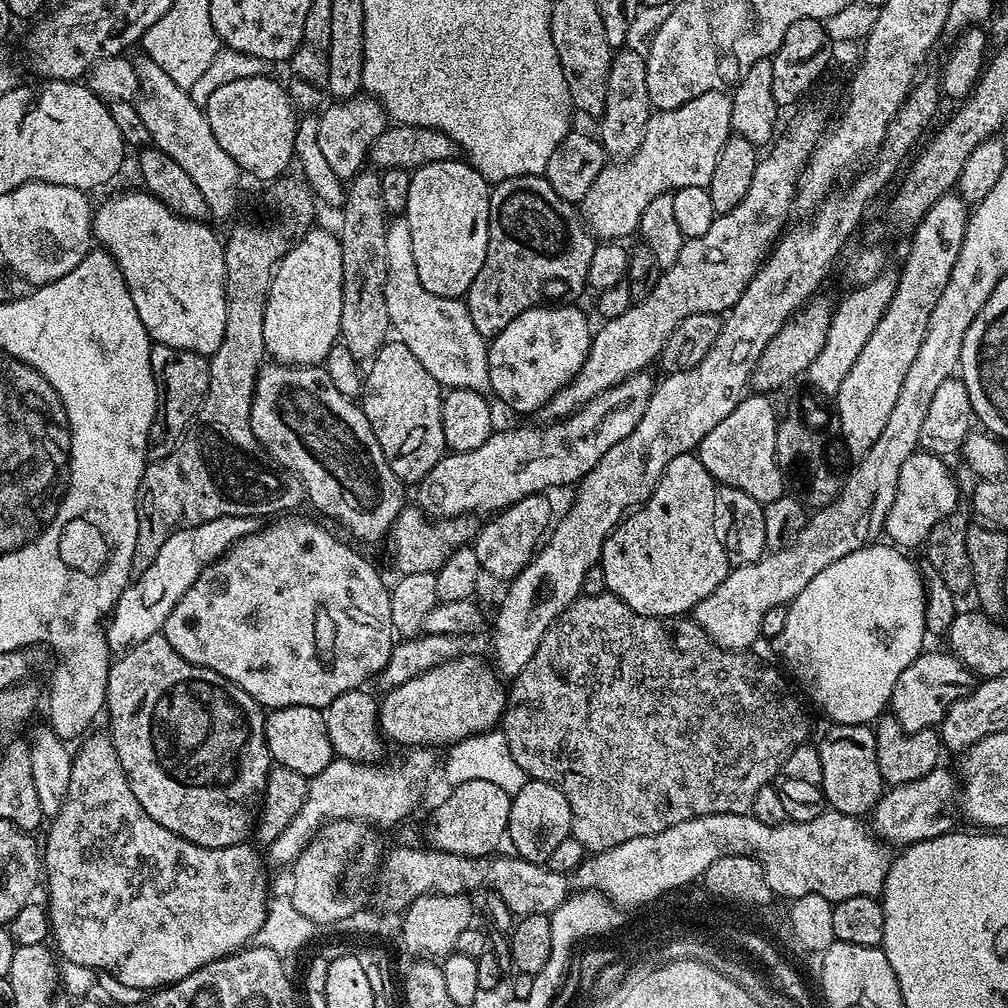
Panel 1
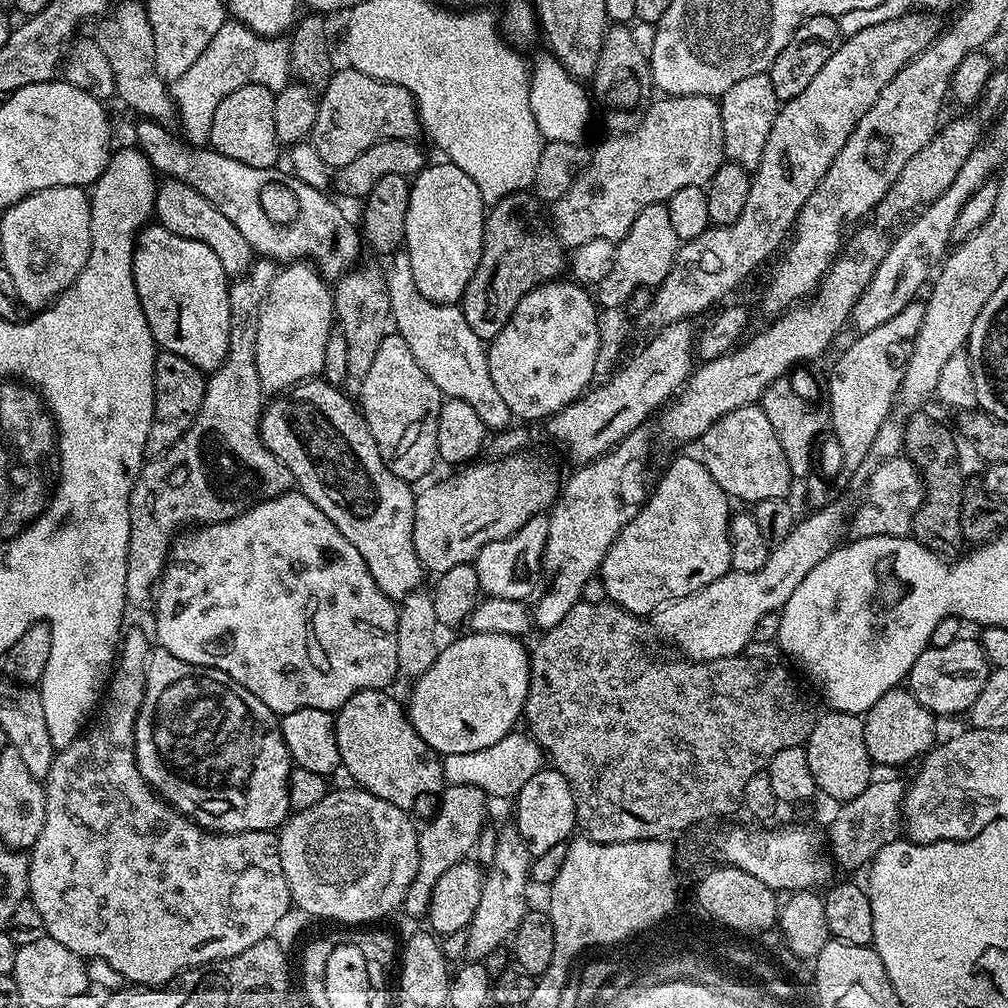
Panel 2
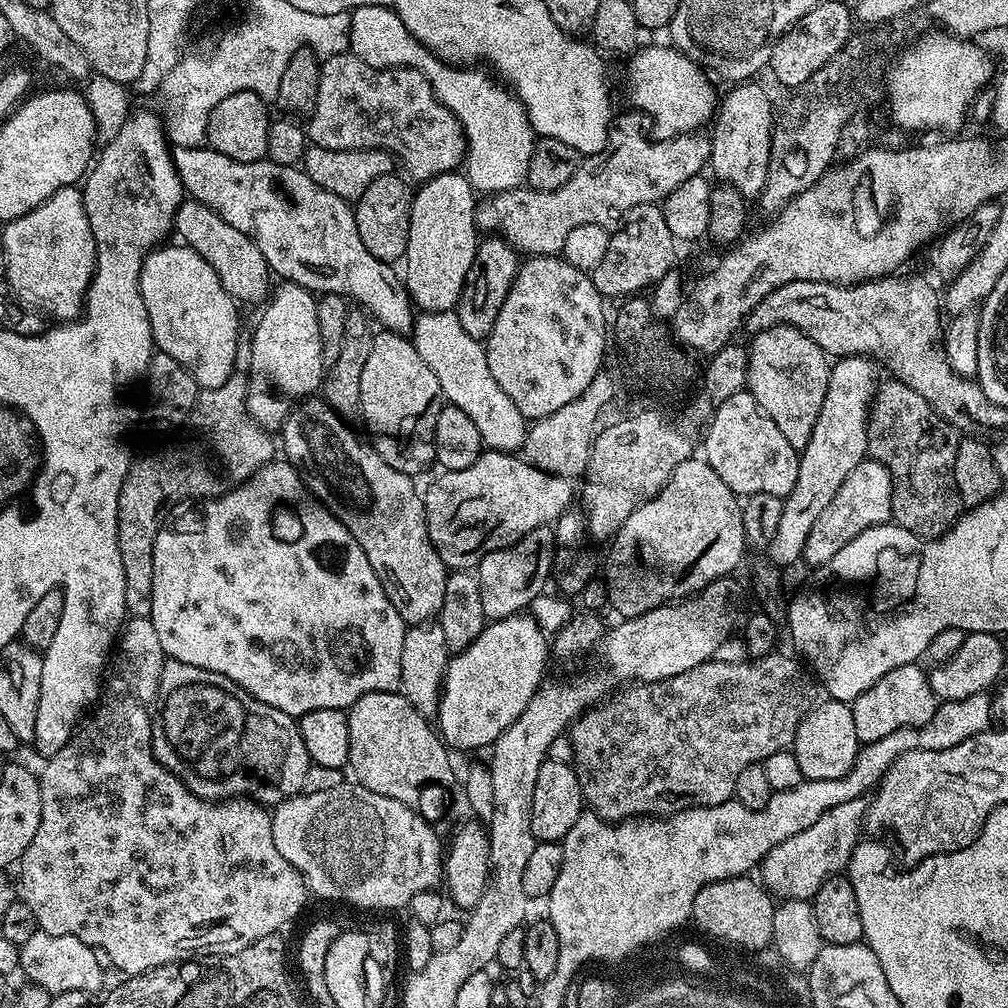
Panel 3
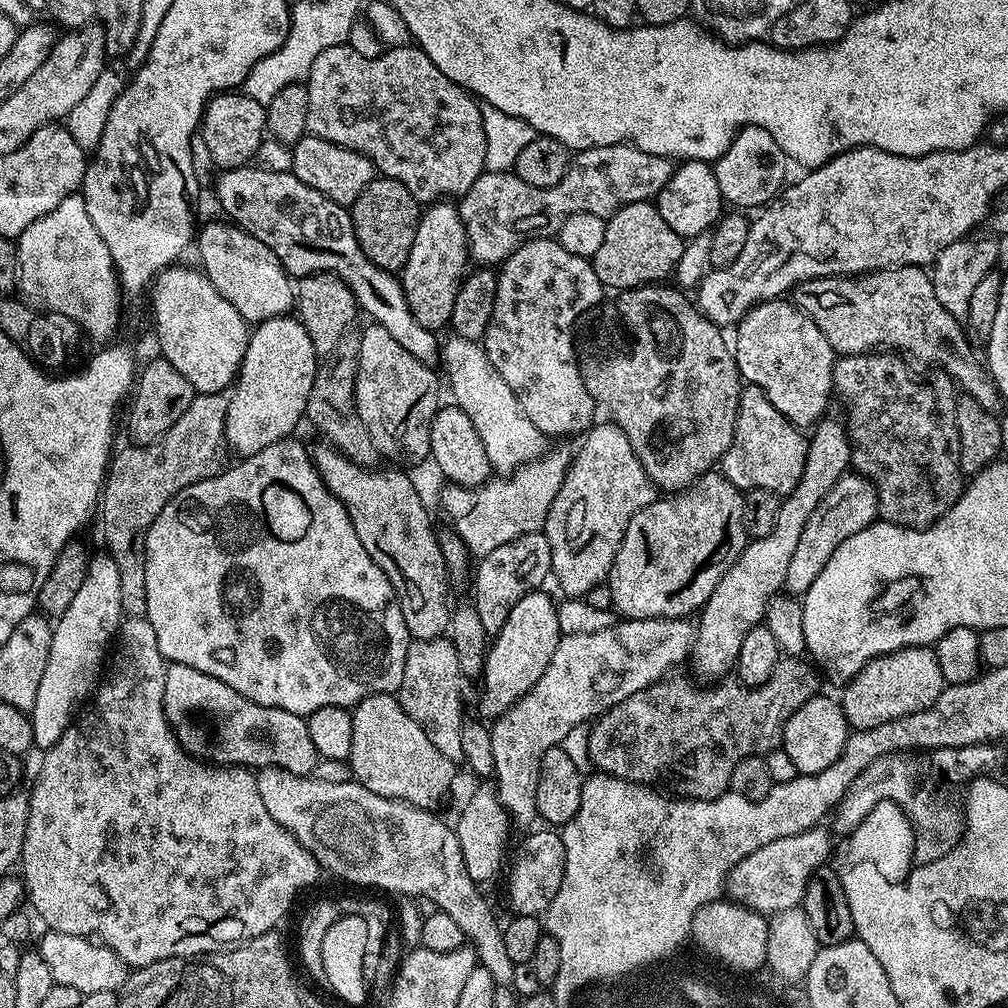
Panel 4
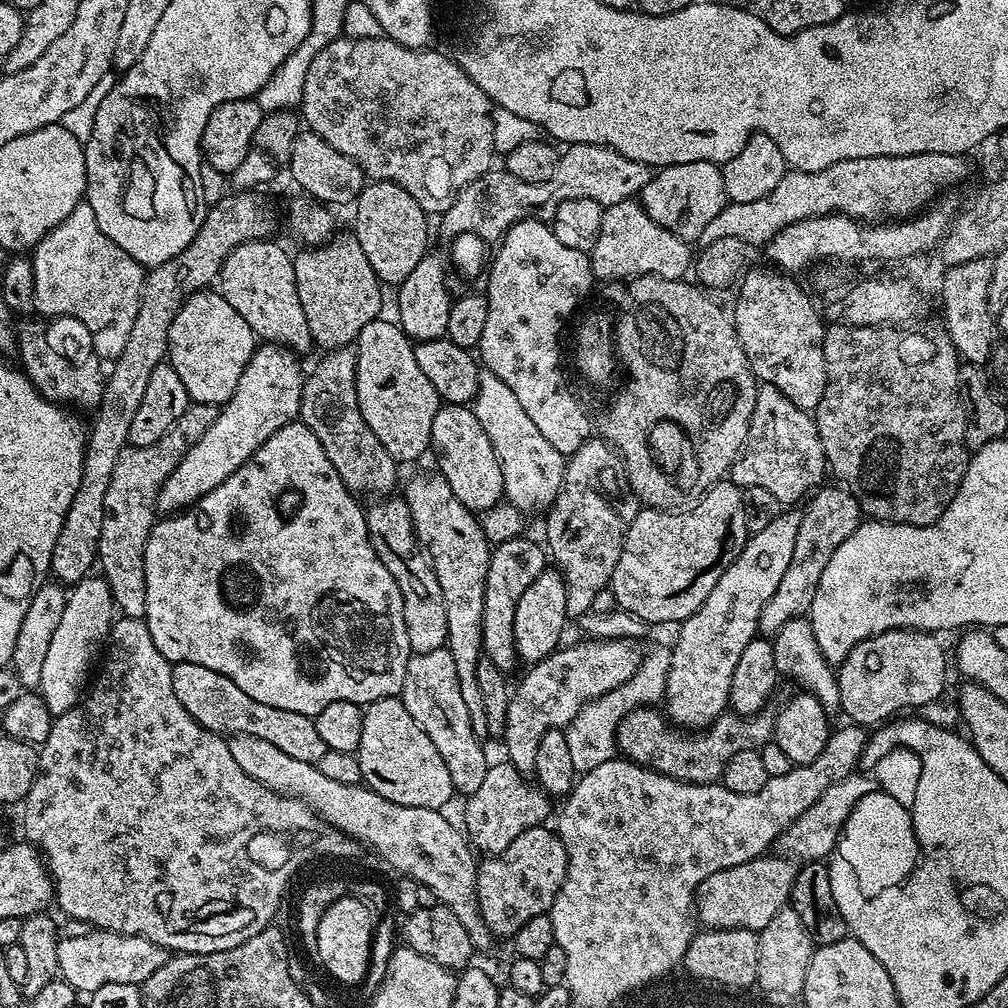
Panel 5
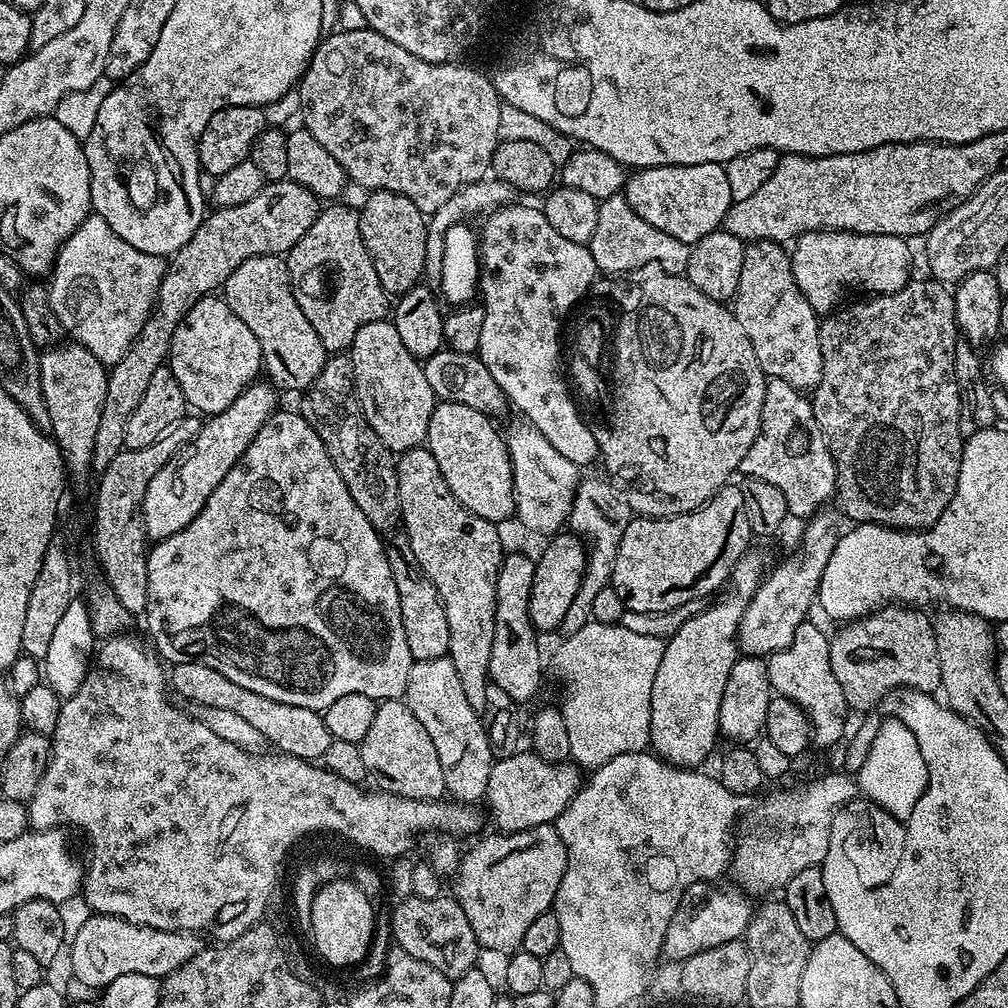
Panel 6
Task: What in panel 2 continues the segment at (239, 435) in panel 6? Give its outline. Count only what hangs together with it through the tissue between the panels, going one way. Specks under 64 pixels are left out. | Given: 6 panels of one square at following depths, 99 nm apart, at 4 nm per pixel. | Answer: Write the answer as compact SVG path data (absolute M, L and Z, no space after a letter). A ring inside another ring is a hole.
M289 263L270 282L258 322L258 378L265 393L284 394L289 388L319 377L324 370L326 338L334 330L332 288L311 263Z

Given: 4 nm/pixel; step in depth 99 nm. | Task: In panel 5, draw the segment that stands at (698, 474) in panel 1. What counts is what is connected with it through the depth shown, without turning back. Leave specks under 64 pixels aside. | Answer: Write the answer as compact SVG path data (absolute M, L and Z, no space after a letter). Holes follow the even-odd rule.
M725 478L719 480L717 484L707 492L701 500L696 501L687 510L673 510L670 512L662 512L659 508L645 507L644 512L637 514L633 520L627 525L624 534L624 545L622 546L622 554L618 558L618 566L614 566L614 574L612 575L612 583L610 587L614 590L614 598L617 605L623 611L634 614L638 618L642 618L650 626L656 624L672 624L689 620L690 617L697 612L702 606L702 602L706 602L706 598L710 594L710 590L714 590L714 586L718 586L718 578L722 578L722 574L730 566L730 562L734 562L734 558L738 558L738 554L744 549L744 544L749 538L748 516L744 513L744 494L739 484L733 484L731 479Z

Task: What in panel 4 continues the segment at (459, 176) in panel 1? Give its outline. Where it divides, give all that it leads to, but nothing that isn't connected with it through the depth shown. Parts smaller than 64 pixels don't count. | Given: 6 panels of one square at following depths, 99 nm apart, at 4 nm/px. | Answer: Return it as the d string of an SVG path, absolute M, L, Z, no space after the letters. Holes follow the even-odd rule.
M452 202L427 205L420 214L414 246L410 246L410 258L406 258L406 266L398 276L406 294L406 306L410 306L412 320L418 322L418 326L440 330L443 324L445 327L451 321L454 298L458 298L469 264L468 239L459 207Z

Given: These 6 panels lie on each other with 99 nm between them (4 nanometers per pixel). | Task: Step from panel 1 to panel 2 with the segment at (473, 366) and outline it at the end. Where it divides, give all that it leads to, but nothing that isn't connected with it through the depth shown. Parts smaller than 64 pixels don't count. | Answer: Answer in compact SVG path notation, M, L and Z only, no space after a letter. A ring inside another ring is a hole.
M406 252L395 253L391 260L392 269L389 267L386 272L392 311L390 320L406 346L410 346L410 354L414 354L418 366L426 370L430 382L434 382L434 386L438 386L445 397L474 406L485 429L507 429L514 420L512 411L494 387L485 341L480 340L474 330L470 330L463 307L435 304L430 302L430 298L422 298L422 294L418 294L418 286L414 286L414 270L410 270Z

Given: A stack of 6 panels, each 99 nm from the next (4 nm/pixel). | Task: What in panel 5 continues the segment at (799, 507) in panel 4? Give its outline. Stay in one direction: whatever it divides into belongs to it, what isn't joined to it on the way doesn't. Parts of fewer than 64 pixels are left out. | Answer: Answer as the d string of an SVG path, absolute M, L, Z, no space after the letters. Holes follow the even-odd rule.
M784 510L772 519L766 530L751 533L738 558L734 558L722 578L718 578L718 586L710 590L706 602L702 602L700 609L689 620L679 625L680 633L676 636L676 645L672 644L670 648L672 657L662 699L671 723L685 730L703 730L725 711L730 694L730 678L734 678L734 666L738 666L742 650L746 650L751 640L757 639L762 610L774 590L778 590L778 582L782 582L782 574L786 574L790 566L790 558L794 558L794 538L798 538L800 518L799 511Z

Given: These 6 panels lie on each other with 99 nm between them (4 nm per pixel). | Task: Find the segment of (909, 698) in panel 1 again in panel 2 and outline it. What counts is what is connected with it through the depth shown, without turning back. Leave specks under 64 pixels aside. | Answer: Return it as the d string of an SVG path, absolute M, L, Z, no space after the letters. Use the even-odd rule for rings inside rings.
M961 638L950 642L950 646L942 646L941 648L927 647L922 654L918 654L918 662L914 662L914 666L908 671L906 677L906 687L908 691L914 694L914 698L918 698L918 702L922 702L922 706L926 706L926 710L930 710L933 716L943 718L943 716L956 716L967 713L968 709L974 706L974 702L978 702L978 694L982 694L982 686L986 686L990 665L988 656L984 653L979 639Z

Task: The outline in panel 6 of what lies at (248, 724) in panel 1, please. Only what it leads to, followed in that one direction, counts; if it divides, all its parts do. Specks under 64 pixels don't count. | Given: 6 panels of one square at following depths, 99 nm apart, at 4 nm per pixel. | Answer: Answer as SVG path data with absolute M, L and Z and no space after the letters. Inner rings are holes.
M182 662L181 664L172 664L170 668L170 688L177 692L184 700L193 700L196 703L196 706L200 708L217 708L218 710L232 710L234 714L238 714L241 718L246 718L246 722L250 722L250 726L254 726L258 729L258 734L262 734L262 738L269 745L272 744L277 753L283 754L285 756L296 756L299 760L311 760L313 762L319 761L326 754L326 750L330 746L330 742L333 740L330 730L326 730L326 722L324 721L323 715L315 708L307 708L306 706L290 706L286 702L278 702L277 700L271 700L264 696L263 691L248 688L252 686L245 686L244 684L239 684L238 682L230 682L230 678L226 678L226 674L218 674L218 670L214 670L210 666L206 666L202 662Z

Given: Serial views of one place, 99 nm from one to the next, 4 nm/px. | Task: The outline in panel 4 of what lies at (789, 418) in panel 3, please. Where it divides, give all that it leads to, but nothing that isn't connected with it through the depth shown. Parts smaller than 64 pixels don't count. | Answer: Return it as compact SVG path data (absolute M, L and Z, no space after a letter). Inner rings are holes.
M784 298L756 304L735 325L734 332L734 355L741 377L758 386L778 414L801 430L811 429L827 413L828 399L834 396L834 353L826 334L803 310Z

